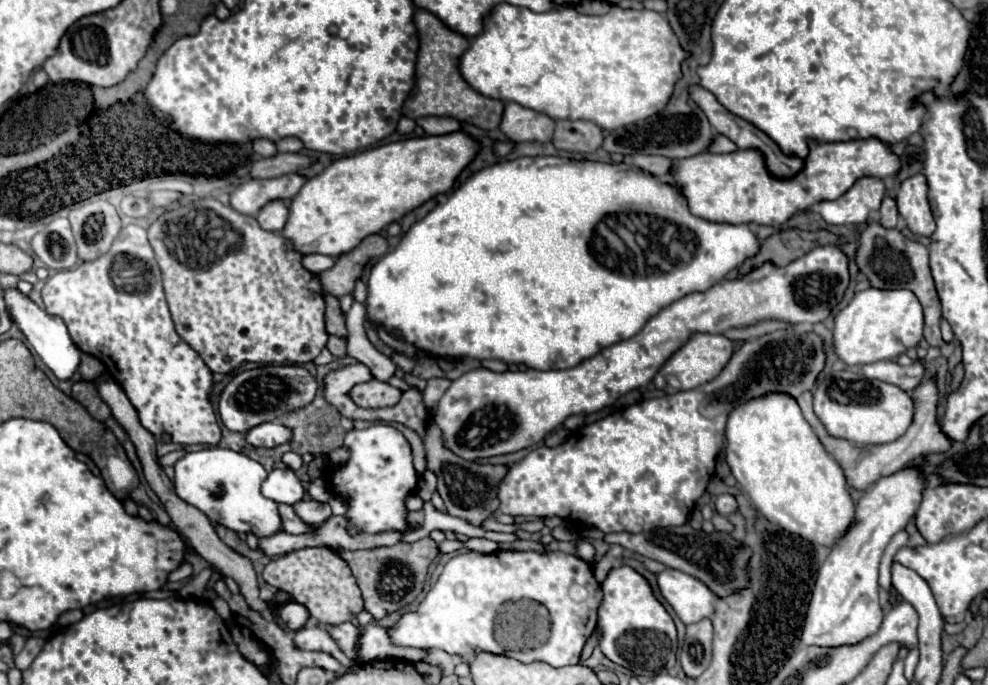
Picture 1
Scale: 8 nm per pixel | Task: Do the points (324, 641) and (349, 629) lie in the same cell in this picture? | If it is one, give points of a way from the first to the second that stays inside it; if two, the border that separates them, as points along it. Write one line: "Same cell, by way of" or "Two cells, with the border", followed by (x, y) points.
Two cells, with the border (325, 625), (326, 630), (328, 630), (328, 632), (332, 635), (332, 638), (336, 640), (337, 645), (340, 646), (340, 648), (351, 659), (353, 659)

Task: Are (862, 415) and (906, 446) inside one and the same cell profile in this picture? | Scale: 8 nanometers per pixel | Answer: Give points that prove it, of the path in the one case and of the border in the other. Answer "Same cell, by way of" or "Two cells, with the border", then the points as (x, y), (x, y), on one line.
Two cells, with the border (856, 445), (863, 447), (863, 445), (894, 442), (894, 440), (901, 438), (901, 435), (906, 433), (906, 430), (908, 430), (913, 422), (913, 417)

